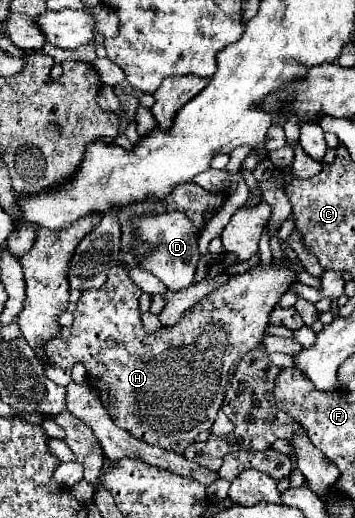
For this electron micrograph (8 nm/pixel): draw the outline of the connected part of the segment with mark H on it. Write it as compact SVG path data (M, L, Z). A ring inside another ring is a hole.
M272 259L268 265L260 263L242 275L230 277L220 289L212 291L192 309L188 309L174 327L160 327L154 333L146 333L142 329L139 310L142 290L130 281L128 269L116 265L110 269L104 287L82 291L74 311L74 325L64 327L62 333L44 347L48 363L60 369L72 369L76 361L82 361L88 371L90 385L100 393L106 411L112 411L112 419L120 429L126 429L148 445L158 445L166 451L180 453L190 443L200 441L202 435L206 437L210 433L228 391L230 377L240 359L262 343L270 311L290 289L290 285L296 283L298 273L294 265L290 259L284 261L286 265L278 265L278 261Z

